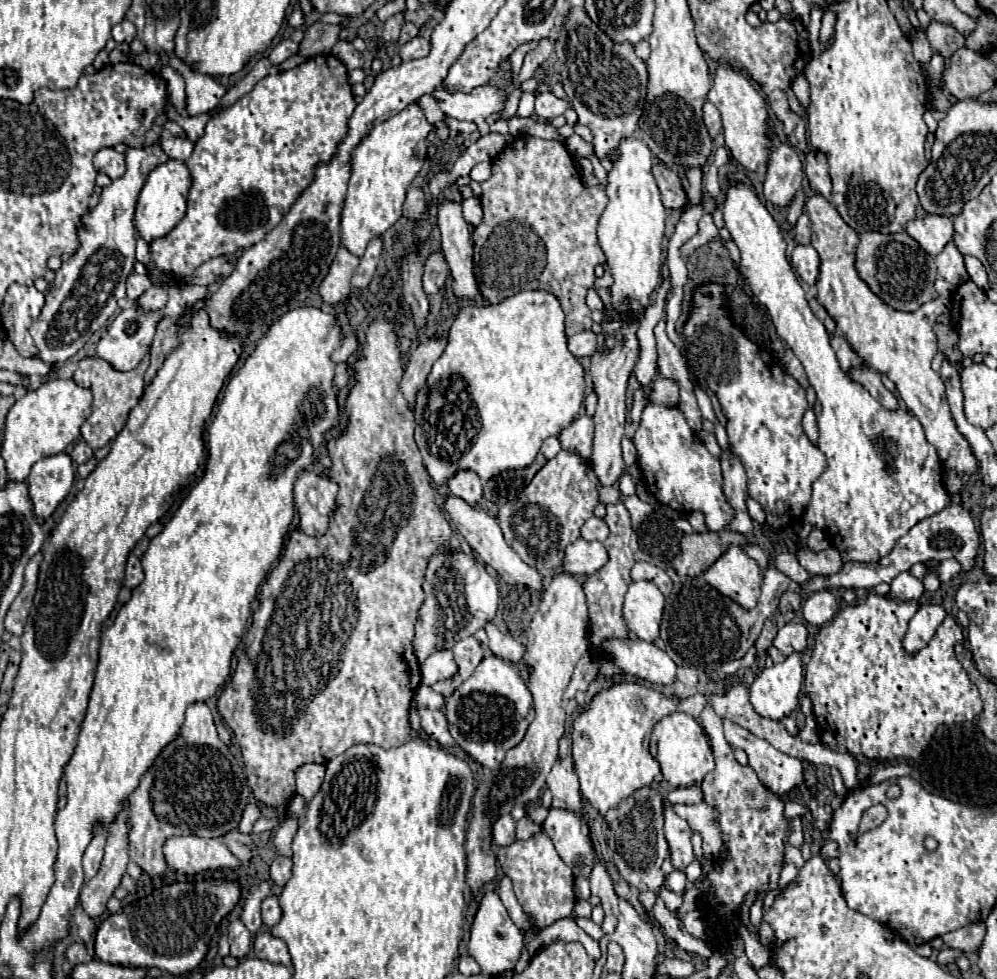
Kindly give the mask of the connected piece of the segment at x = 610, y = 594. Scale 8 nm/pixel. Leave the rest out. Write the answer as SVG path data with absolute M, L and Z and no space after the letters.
M616 503L616 505L608 505L608 513L604 517L604 521L610 527L610 535L604 541L610 561L596 571L594 575L588 577L588 581L584 583L584 593L588 599L588 613L590 613L590 643L594 645L594 653L600 653L600 641L608 639L608 637L628 637L624 619L622 619L622 601L624 601L624 591L628 589L628 583L632 583L630 579L630 569L634 567L634 557L632 557L632 549L628 547L630 535L632 535L632 527L630 527L630 513L624 507L624 503Z

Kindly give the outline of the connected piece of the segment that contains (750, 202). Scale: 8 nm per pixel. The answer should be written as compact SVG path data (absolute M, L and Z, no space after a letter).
M742 183L730 185L722 215L732 241L740 249L740 273L768 309L778 337L804 365L818 395L814 405L820 431L818 449L826 455L828 467L812 485L808 515L814 515L814 525L828 535L842 555L842 563L878 563L916 523L940 513L950 503L950 495L942 485L942 465L936 449L926 441L920 421L906 407L896 411L882 407L840 369L830 335L810 311L804 289L786 259L780 227L756 193Z

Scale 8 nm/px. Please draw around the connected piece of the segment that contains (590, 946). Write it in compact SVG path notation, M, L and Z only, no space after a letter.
M568 917L568 919L558 919L552 927L546 927L546 929L542 929L540 933L536 933L536 937L534 937L532 941L528 941L528 953L530 953L530 957L532 957L538 949L542 949L542 947L546 947L546 945L550 945L550 943L554 943L554 941L562 941L562 943L580 941L580 943L588 949L588 953L590 953L592 957L598 957L598 943L592 941L592 939L578 927L578 923L576 923L572 917Z

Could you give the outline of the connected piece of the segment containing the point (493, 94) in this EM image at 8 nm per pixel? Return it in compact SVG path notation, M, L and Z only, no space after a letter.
M440 85L430 95L438 103L440 111L444 111L446 115L452 115L456 119L468 117L468 119L476 121L478 129L480 129L480 135L488 135L490 133L484 117L494 113L494 111L502 111L504 109L498 89L490 87L490 85L476 87L470 93L460 93L460 91L446 89L444 85Z

